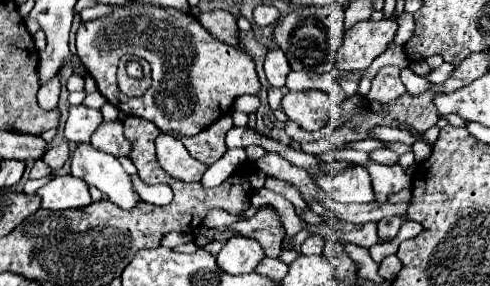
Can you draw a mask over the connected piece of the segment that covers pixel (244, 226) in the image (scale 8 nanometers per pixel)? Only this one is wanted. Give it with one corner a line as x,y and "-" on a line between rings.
273,207
261,209
251,219
239,221
239,223
235,223
231,227
219,227
219,229
221,231
223,229
235,229
241,235
257,239
261,243
261,247
263,247
263,251
265,251
267,257
279,257
279,253
281,253
281,241
283,241
285,229
281,227
279,217
277,217
277,213
275,213

